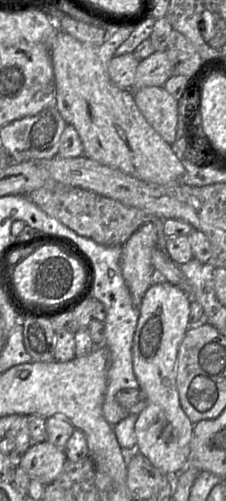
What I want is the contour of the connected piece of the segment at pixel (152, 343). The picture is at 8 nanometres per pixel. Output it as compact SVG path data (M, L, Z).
M169 282L152 284L145 292L139 306L139 317L133 337L133 371L141 393L147 401L146 408L138 414L134 426L136 450L167 476L176 476L189 464L190 441L194 424L181 407L176 385L179 346L190 327L190 296L181 287Z

